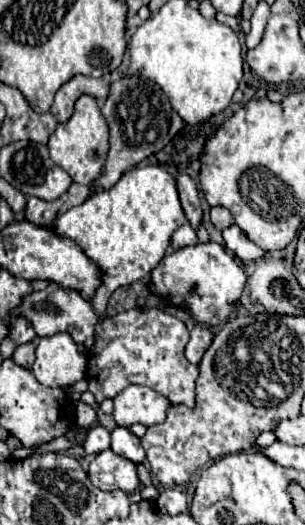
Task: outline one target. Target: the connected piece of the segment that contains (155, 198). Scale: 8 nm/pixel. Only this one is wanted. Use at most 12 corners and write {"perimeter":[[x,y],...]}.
{"perimeter":[[132,168],[54,222],[112,293],[150,274],[188,221],[174,176]]}

